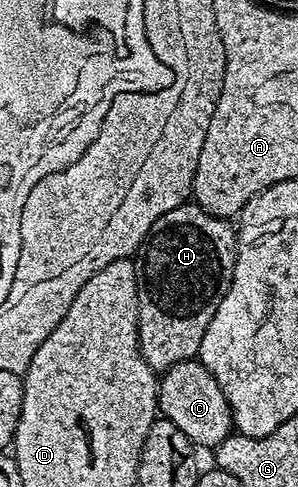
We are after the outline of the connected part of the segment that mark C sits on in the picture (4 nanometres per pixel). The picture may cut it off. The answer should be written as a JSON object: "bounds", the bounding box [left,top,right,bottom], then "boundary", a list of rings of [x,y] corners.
{"bounds":[158,359,233,447],"boundary":[[[198,359],[182,361],[162,374],[159,381],[158,412],[168,421],[172,421],[196,447],[214,447],[223,442],[233,431],[231,424],[231,408],[217,387],[217,379],[209,375],[209,371]]]}

